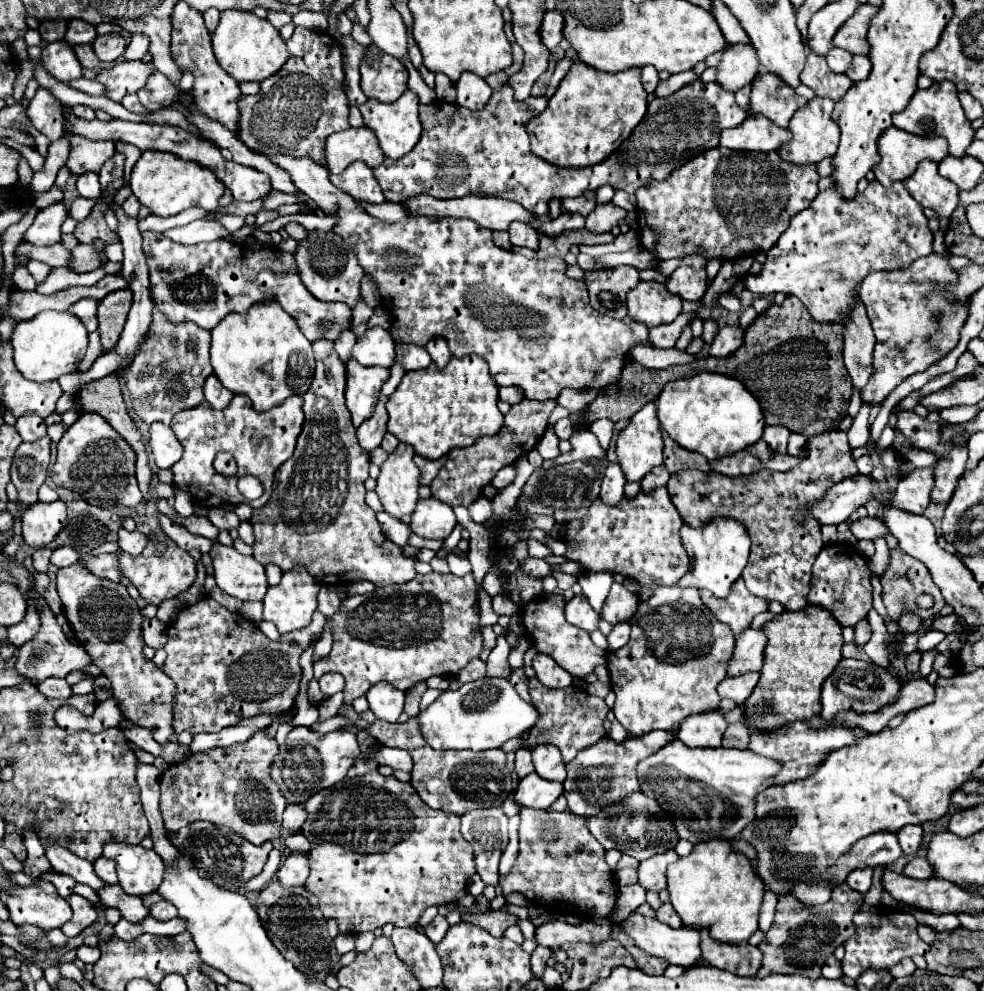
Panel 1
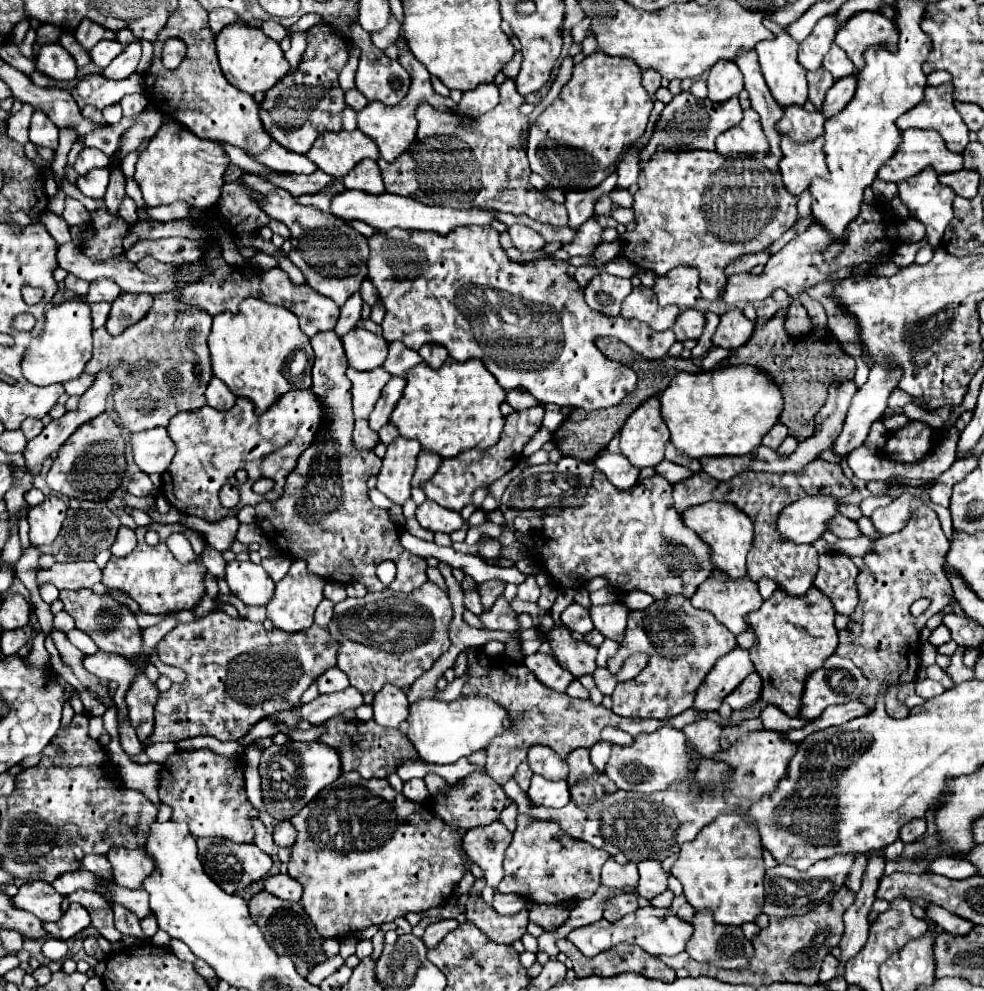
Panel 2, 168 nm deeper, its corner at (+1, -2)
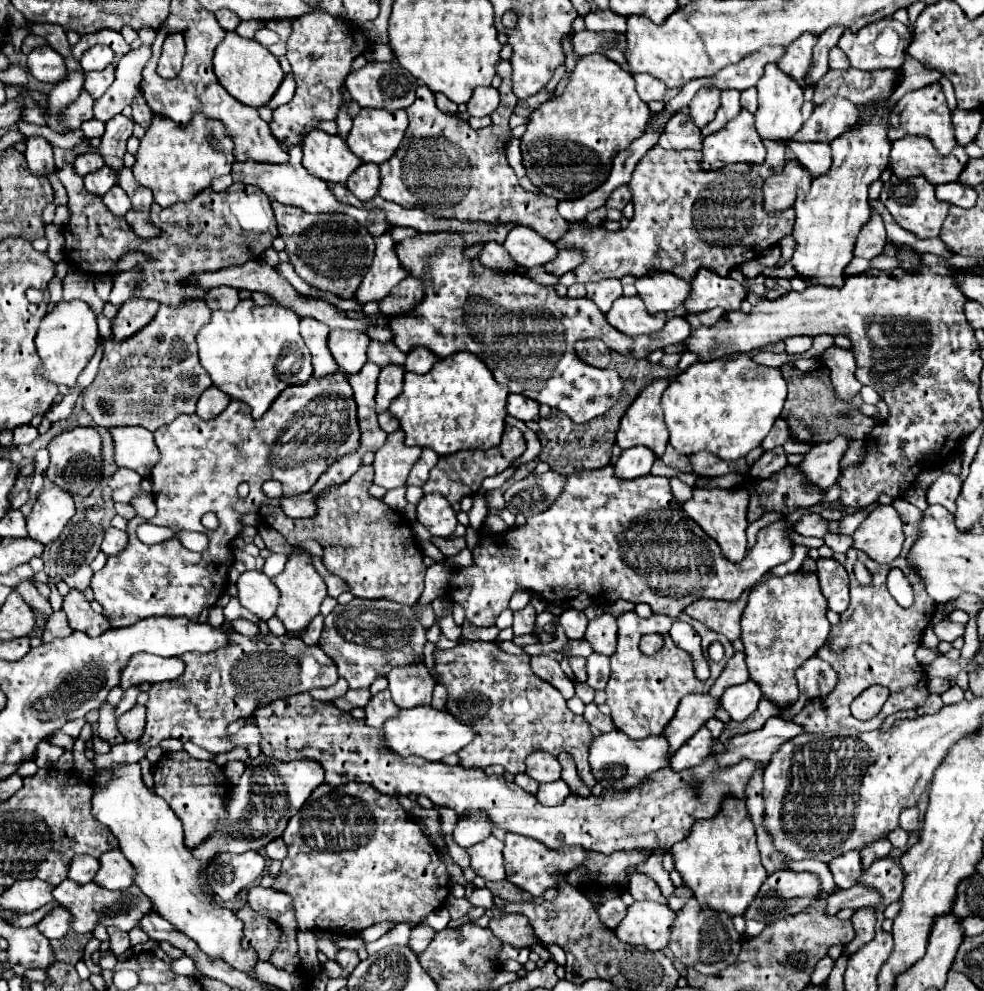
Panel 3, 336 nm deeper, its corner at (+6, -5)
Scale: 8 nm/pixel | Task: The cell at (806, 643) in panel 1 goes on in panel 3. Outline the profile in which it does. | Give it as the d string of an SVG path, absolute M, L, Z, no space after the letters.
M788 573L786 577L768 577L752 589L742 613L746 665L750 679L760 685L764 697L772 703L788 707L798 699L794 671L826 643L830 633L826 611L828 605L816 575Z

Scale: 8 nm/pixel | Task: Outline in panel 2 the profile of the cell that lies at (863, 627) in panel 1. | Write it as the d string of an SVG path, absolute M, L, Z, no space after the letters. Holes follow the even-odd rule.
M927 506L913 510L911 522L897 534L875 540L873 550L865 556L865 566L857 576L859 604L845 630L839 632L837 654L853 660L869 680L859 700L875 708L875 696L893 684L913 682L917 678L919 632L925 622L943 610L953 600L951 584L945 578L943 565L950 542L947 540L937 514ZM927 596L931 606L919 618L913 618L909 606L913 600Z

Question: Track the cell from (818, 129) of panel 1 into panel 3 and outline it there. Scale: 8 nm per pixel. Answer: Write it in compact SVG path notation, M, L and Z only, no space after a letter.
M786 163L784 171L778 175L772 175L770 179L764 181L762 191L764 191L764 207L766 213L778 213L784 209L790 209L796 199L796 191L808 191L810 189L810 173L798 165L798 163Z

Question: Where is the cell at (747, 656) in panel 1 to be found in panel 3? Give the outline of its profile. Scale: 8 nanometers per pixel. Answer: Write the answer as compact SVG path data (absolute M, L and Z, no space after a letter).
M686 695L680 701L674 719L666 725L666 731L662 731L670 743L670 755L674 755L674 751L686 743L686 739L690 739L706 723L706 719L714 717L716 707L718 699L712 695Z

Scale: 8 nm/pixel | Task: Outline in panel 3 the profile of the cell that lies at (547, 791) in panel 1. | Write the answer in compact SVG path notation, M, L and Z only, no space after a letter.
M562 779L552 781L552 783L542 783L540 789L538 789L538 793L536 793L538 801L544 803L544 805L558 805L568 795L570 795L570 789L568 789L568 785Z

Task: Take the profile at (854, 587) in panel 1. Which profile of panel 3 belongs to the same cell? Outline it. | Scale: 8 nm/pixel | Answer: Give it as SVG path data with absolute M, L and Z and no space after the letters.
M818 559L818 579L822 593L828 601L828 607L836 613L842 613L848 607L848 573L834 559Z

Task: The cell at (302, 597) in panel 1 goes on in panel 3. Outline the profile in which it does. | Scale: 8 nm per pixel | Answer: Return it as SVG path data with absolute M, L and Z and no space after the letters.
M292 553L288 557L284 571L280 575L276 575L272 581L282 593L276 617L284 623L286 631L302 631L310 623L310 619L314 619L314 615L318 615L320 603L328 595L324 579L318 575L318 571L312 565L312 557L308 553Z

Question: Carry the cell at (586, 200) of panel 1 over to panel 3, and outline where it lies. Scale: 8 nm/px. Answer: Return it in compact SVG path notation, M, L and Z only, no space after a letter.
M622 185L622 187L618 187L618 189L608 197L606 209L618 209L618 211L622 211L630 199L632 199L632 195L630 195L628 185Z

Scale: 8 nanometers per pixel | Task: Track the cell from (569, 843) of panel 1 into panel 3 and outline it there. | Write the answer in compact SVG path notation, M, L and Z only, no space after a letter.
M506 833L504 839L504 867L508 881L512 881L516 887L528 891L532 897L542 897L548 887L556 887L556 873L558 871L572 871L574 867L582 865L586 859L586 849L582 847L562 847L558 851L538 843L536 839Z

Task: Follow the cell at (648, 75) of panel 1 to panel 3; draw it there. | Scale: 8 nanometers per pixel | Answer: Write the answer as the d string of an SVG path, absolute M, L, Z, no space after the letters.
M634 75L634 79L636 79L636 91L642 101L646 101L646 103L662 101L662 97L666 93L666 85L662 85L662 81L658 81L650 75Z

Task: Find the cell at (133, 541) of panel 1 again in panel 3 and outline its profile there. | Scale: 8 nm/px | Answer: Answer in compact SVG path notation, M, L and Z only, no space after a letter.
M110 527L106 533L104 533L104 539L102 539L102 545L100 549L106 553L106 555L118 555L128 543L128 535L126 531L120 531L120 529L114 529Z

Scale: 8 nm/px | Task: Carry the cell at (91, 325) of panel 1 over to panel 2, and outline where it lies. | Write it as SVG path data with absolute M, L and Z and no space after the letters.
M93 304L91 306L91 316L93 316L93 328L99 328L99 326L105 326L105 320L109 316L109 304Z

